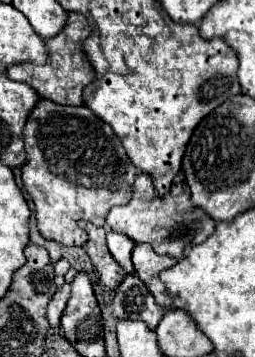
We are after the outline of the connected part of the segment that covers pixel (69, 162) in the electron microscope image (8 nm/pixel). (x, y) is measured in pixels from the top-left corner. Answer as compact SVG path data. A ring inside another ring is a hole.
M40 99L30 111L24 125L24 151L26 163L22 165L22 183L34 203L36 223L46 239L58 241L62 245L84 245L86 233L76 225L80 219L94 225L106 225L104 217L110 207L124 205L130 199L132 183L138 175L130 159L126 157L122 143L102 119L98 119L88 107L58 105L48 99Z

